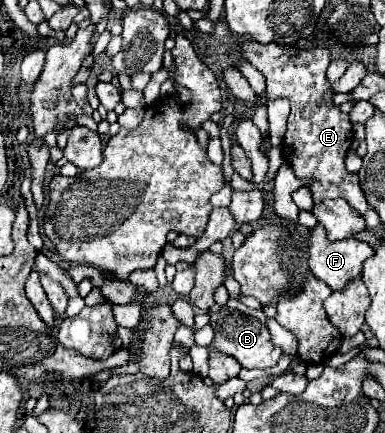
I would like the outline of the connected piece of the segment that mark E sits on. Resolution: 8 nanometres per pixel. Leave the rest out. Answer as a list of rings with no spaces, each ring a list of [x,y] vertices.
[[[223,17],[215,21],[213,35],[217,39],[237,39],[243,57],[249,59],[251,65],[265,75],[267,79],[265,103],[281,97],[289,99],[291,113],[287,121],[285,143],[281,149],[285,161],[291,165],[295,175],[299,179],[311,179],[309,189],[313,193],[313,203],[341,197],[355,211],[363,215],[367,211],[367,203],[359,187],[359,179],[355,173],[349,173],[343,163],[353,143],[353,125],[349,121],[349,115],[339,111],[339,107],[333,103],[335,97],[333,83],[329,83],[325,77],[325,71],[331,63],[331,49],[325,45],[317,45],[311,49],[299,49],[297,45],[277,45],[277,43],[263,45],[245,35],[231,33]]]

